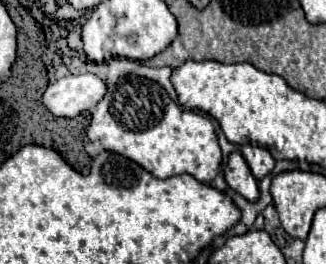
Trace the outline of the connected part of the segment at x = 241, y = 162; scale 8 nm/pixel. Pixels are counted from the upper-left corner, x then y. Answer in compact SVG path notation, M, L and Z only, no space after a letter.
M233 151L229 155L229 163L225 167L225 181L233 191L237 191L249 203L259 201L257 179L251 175L251 169L247 167L247 163L245 163L245 159L243 159L243 155L239 151Z

